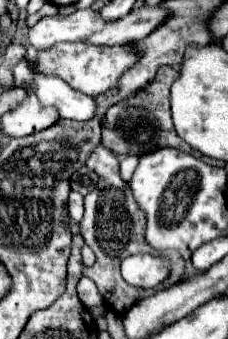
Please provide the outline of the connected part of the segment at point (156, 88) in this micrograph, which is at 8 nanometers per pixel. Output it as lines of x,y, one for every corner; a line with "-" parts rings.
162,67
152,85
144,91
134,93
132,97
128,97
122,103
116,103
114,107
110,107
106,111
106,127
102,129
102,145
108,147
112,153
116,155
136,155
140,157
140,153
158,149
158,147
176,147
182,151
192,153
194,157
198,155
198,151
194,151
188,143
184,143
172,125
172,117
170,117
170,87
174,83
174,79
178,77
178,71
172,67

